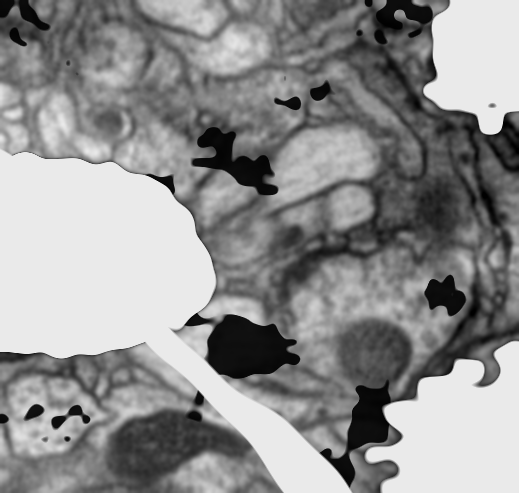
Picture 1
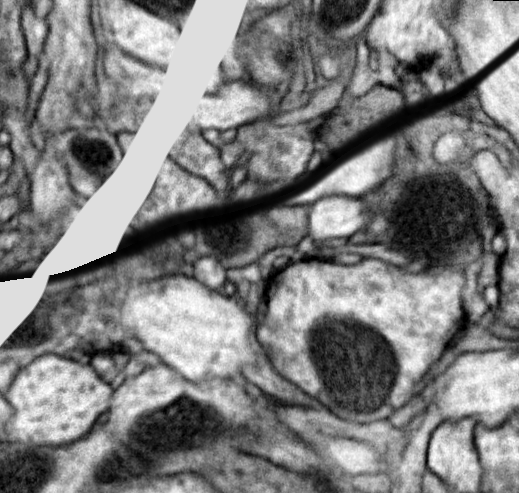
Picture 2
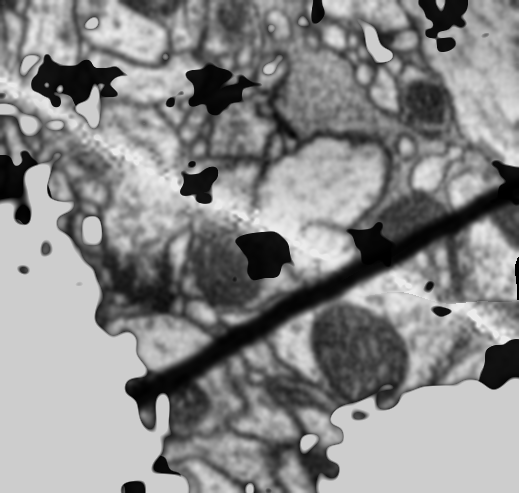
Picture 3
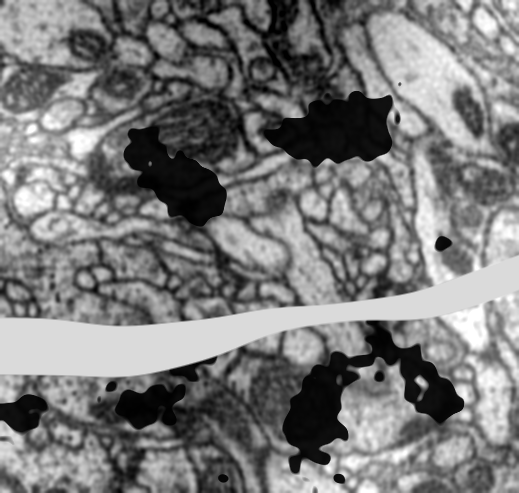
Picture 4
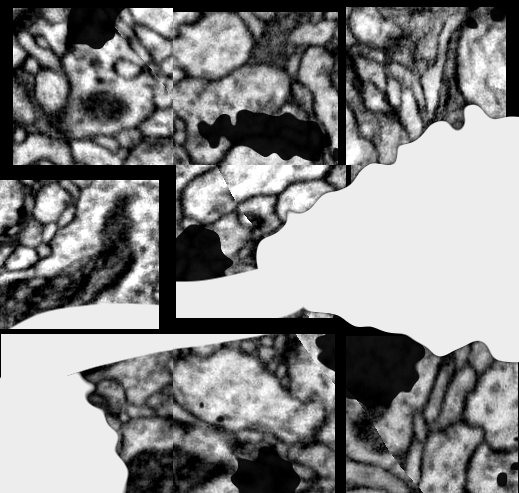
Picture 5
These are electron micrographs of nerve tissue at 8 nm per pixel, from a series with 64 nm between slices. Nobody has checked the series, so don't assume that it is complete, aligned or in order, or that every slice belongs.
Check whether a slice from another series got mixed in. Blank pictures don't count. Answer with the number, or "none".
4

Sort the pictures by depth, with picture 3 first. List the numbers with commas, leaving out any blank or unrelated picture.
3, 2, 1, 5

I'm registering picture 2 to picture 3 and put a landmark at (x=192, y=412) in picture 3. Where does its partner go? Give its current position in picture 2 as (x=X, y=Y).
(x=189, y=428)

